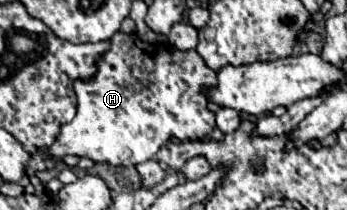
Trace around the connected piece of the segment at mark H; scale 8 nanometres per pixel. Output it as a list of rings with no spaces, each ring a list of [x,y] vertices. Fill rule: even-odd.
[[[117,33],[111,39],[111,47],[97,61],[97,73],[89,79],[75,79],[73,89],[77,93],[77,115],[71,123],[63,125],[59,135],[49,147],[39,147],[31,153],[27,163],[27,175],[55,169],[65,155],[89,157],[95,163],[133,167],[155,157],[159,147],[169,139],[203,141],[215,129],[215,113],[207,109],[209,87],[217,87],[217,75],[211,71],[197,51],[177,51],[169,45],[151,45],[137,33]]]

